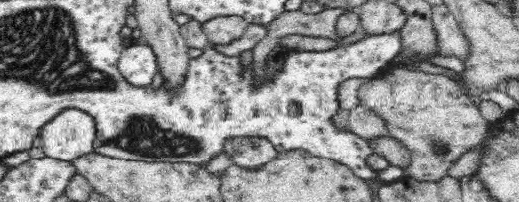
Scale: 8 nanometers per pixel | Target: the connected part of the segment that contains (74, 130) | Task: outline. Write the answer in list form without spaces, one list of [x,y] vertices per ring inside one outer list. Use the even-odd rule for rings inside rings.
[[[75,107],[59,111],[38,135],[46,157],[63,162],[93,152],[97,137],[95,117]]]

